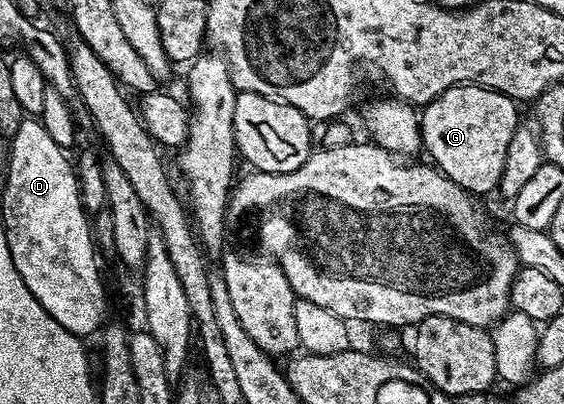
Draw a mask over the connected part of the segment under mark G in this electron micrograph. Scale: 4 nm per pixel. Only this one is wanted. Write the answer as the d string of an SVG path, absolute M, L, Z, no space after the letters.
M463 85L449 87L440 97L420 111L422 146L430 154L433 166L475 197L493 192L504 171L504 153L508 141L520 126L515 100L488 87Z

